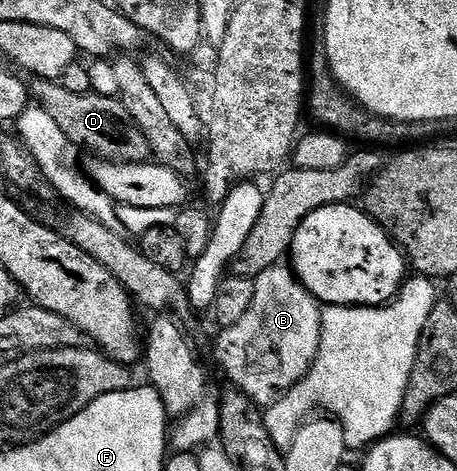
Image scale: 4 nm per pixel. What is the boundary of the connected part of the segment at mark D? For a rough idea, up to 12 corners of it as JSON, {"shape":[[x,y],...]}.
{"shape":[[58,81],[28,88],[71,146],[112,161],[151,160],[117,96]]}

